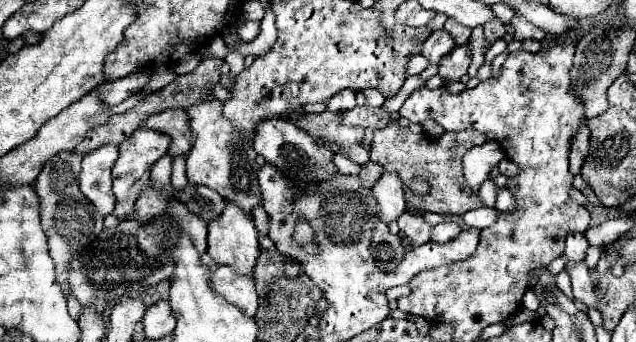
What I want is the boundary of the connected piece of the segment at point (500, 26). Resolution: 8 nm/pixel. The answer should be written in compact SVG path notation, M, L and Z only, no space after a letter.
M494 18L492 24L484 24L484 34L486 34L486 42L488 42L488 46L492 46L494 40L498 40L498 38L502 38L502 36L506 34L506 30L504 30L504 22L502 22L500 18Z

